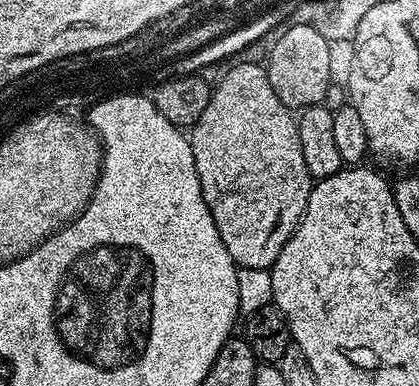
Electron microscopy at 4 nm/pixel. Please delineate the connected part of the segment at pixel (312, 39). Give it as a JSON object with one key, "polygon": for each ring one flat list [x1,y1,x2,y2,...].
{"polygon":[[309,25,287,26,280,31,279,37,277,38,277,46,273,46,272,54,269,55,265,67,273,90,277,94,277,98,281,98,281,102,285,107,292,110,302,110,326,101,327,91,331,83,333,83,333,76,331,76,331,50,333,50,332,45,317,30]]}

